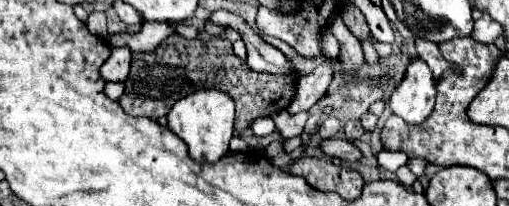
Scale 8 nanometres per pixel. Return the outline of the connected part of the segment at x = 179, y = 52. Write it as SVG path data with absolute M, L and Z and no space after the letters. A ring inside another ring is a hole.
M181 35L167 37L153 53L133 53L131 73L125 79L125 93L119 99L119 105L131 117L167 117L173 103L197 89L219 89L233 97L237 105L235 129L241 131L259 117L273 115L281 109L287 109L289 101L295 95L295 83L287 77L277 77L271 73L253 73L245 63L241 63L227 39L213 41L189 41Z

